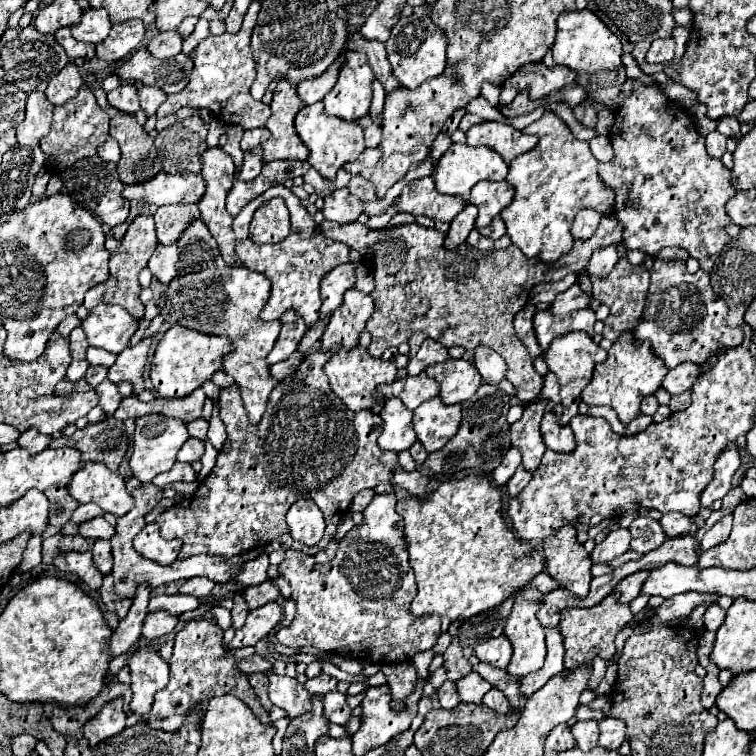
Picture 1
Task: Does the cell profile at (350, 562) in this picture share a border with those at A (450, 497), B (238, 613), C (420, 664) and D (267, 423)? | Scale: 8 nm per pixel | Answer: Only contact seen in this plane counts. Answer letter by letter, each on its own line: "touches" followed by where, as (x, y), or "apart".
A: touches (411, 567)
B: apart
C: touches (418, 653)
D: touches (297, 549)

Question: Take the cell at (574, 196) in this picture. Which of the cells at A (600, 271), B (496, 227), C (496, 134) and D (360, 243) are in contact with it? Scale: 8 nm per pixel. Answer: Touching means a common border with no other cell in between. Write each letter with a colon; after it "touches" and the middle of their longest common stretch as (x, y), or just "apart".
A: apart
B: touches (503, 223)
C: touches (530, 149)
D: touches (538, 257)

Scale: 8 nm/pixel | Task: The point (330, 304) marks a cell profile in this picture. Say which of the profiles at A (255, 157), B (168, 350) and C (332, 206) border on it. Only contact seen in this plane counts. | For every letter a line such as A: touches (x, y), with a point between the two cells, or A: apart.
A: apart
B: apart
C: apart

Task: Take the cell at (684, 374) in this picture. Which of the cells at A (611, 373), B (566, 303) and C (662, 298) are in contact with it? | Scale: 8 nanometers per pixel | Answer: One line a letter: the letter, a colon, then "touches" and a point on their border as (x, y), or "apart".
A: touches (663, 377)
B: apart
C: touches (685, 361)

